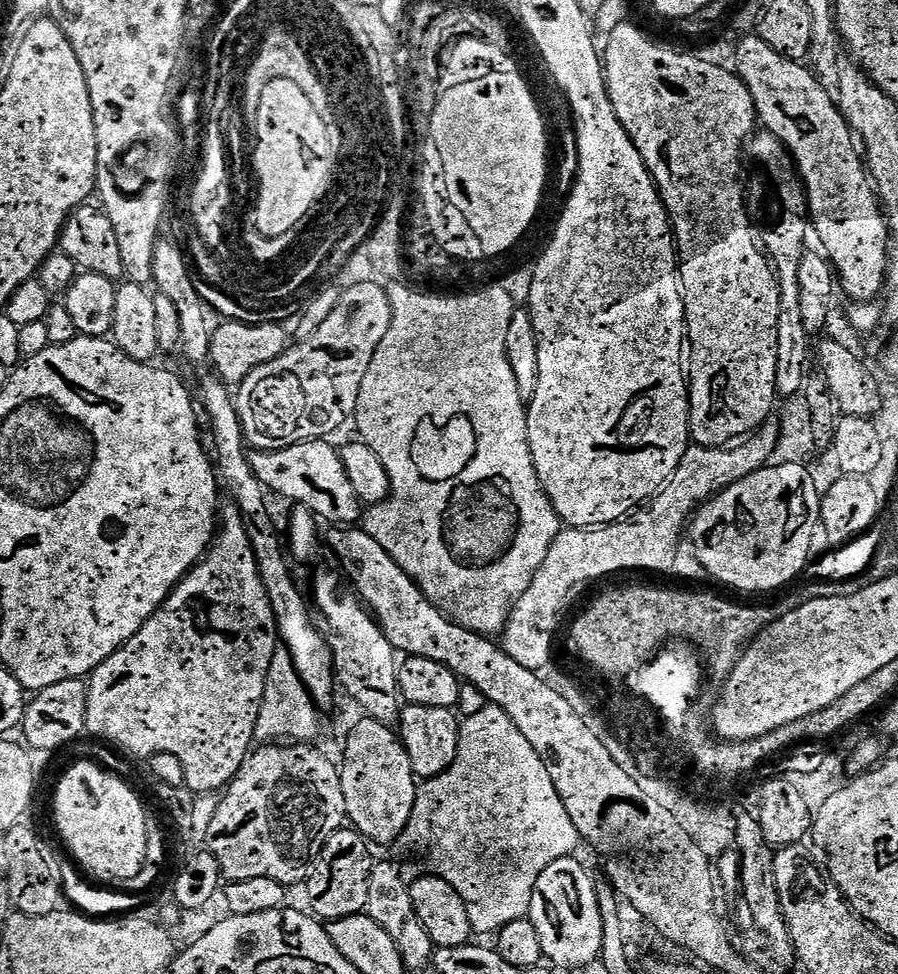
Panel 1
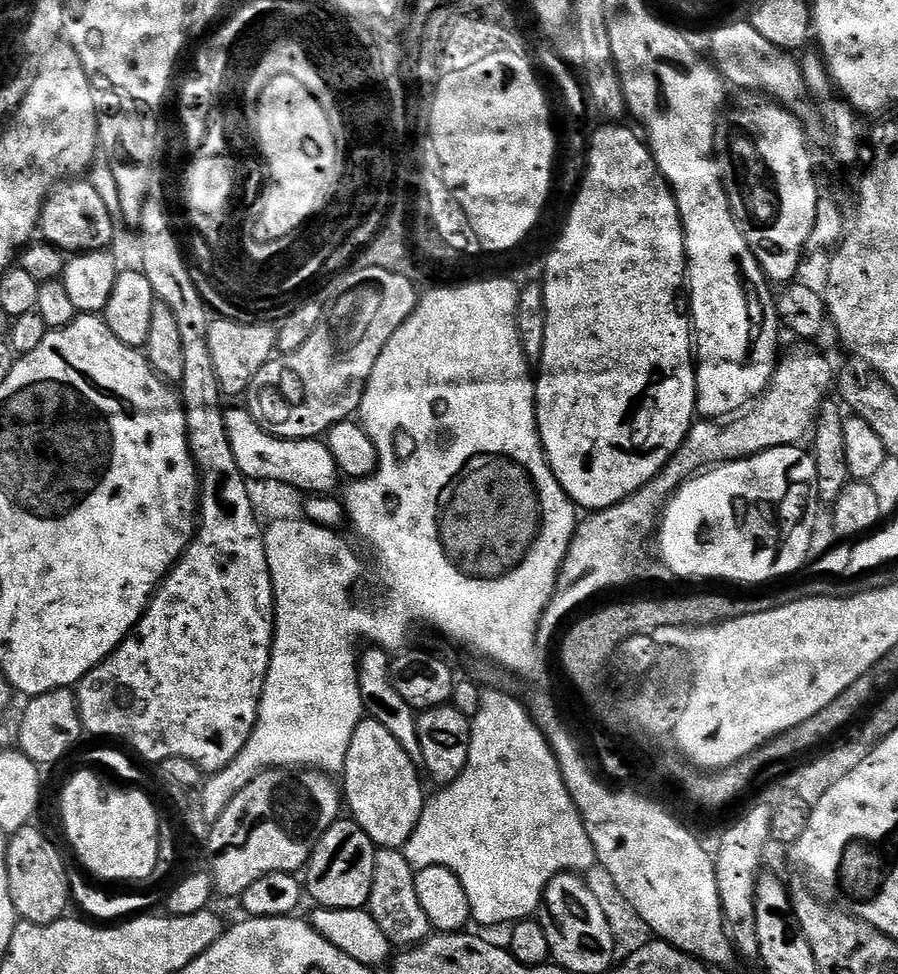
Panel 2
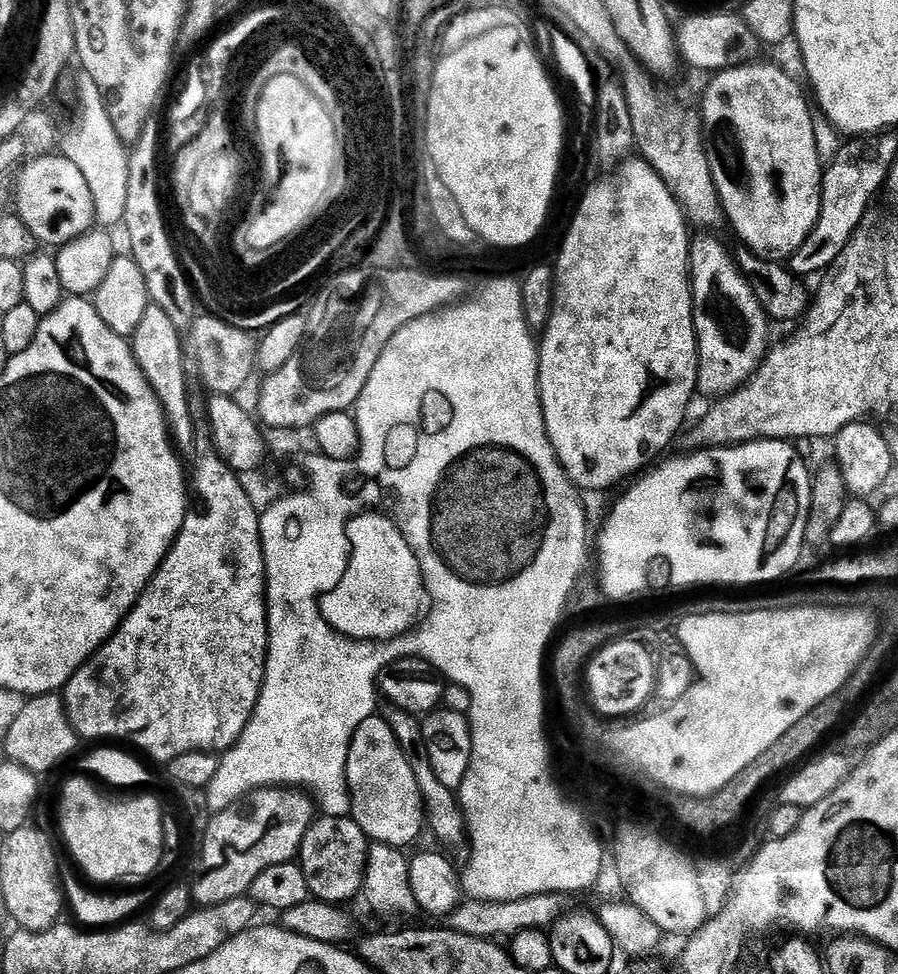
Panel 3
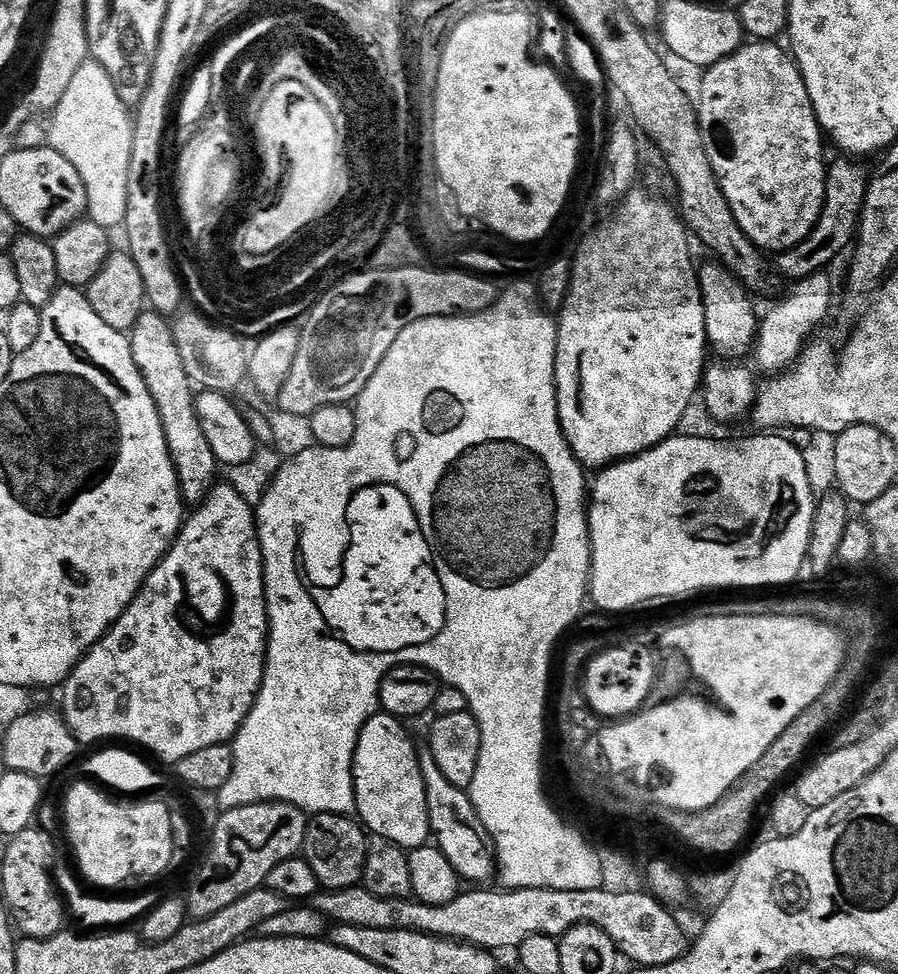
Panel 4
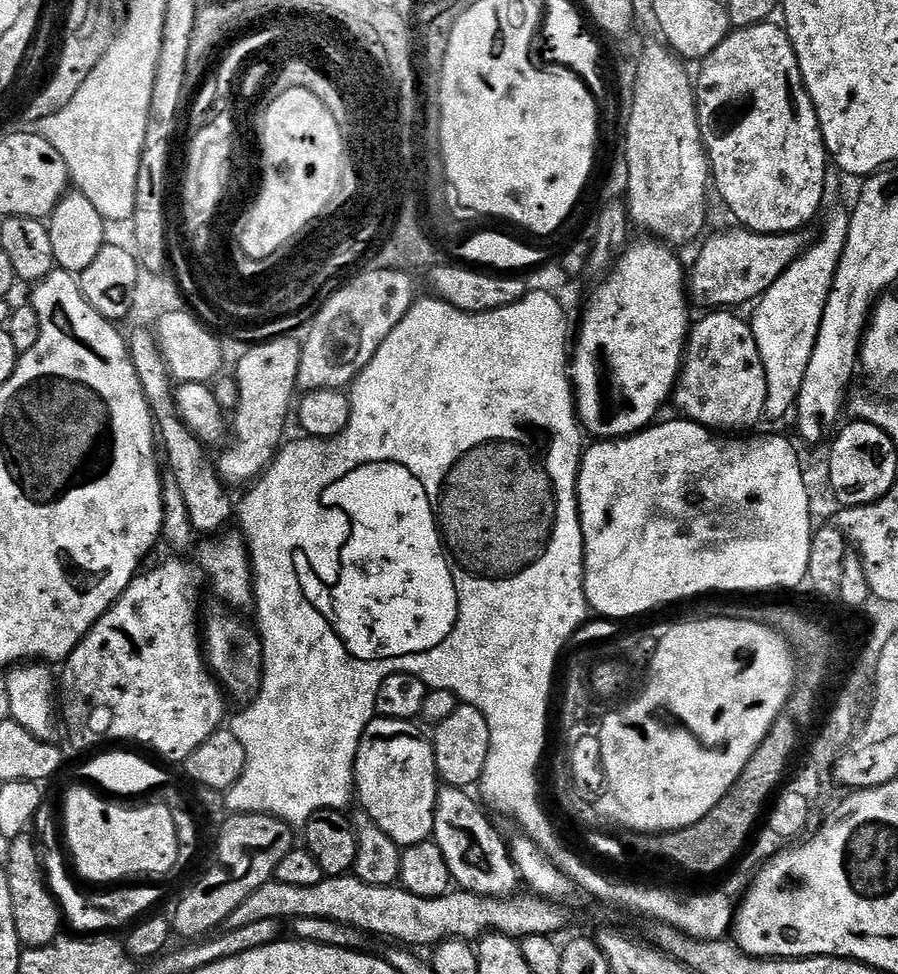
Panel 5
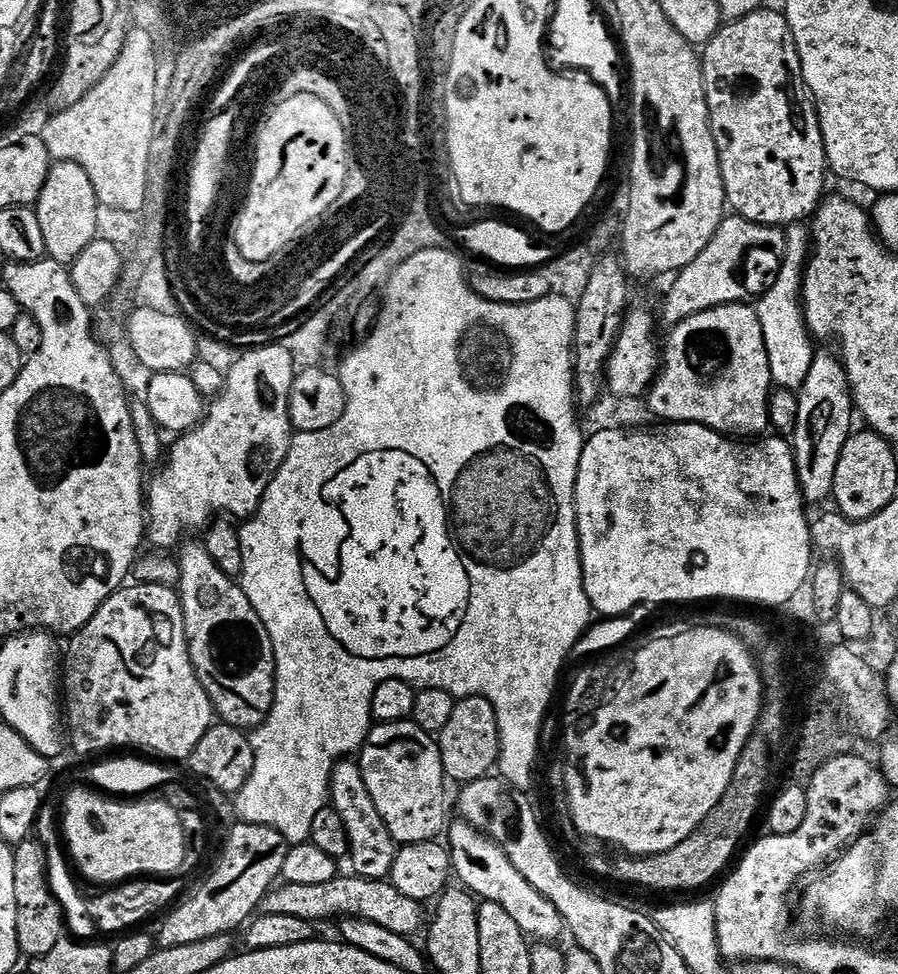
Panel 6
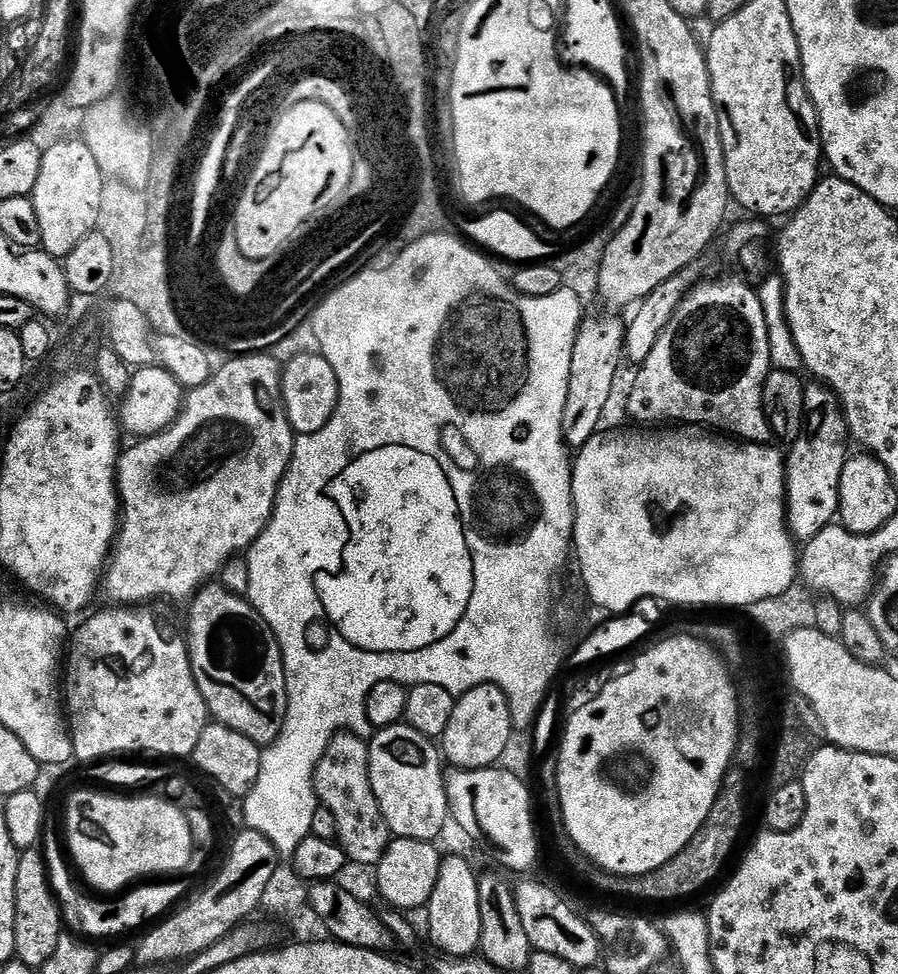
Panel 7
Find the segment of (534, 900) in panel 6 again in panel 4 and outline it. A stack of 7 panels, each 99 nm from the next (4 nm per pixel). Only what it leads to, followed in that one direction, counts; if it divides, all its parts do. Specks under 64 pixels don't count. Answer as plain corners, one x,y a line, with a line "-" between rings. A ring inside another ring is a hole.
426,746
417,747
420,759
422,782
426,786
426,806
432,827
435,847
446,854
450,866
460,876
461,881
493,879
496,872
496,848
492,845
491,834
478,818
472,805
472,797
463,788
455,788
438,770
434,754

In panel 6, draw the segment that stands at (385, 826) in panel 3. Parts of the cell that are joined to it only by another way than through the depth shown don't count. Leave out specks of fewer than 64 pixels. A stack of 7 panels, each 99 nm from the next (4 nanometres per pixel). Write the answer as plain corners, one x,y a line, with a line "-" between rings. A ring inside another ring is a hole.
411,719
399,720
393,724
377,723
364,747
358,753
358,763
366,790
386,822
386,830
395,838
397,845
417,844
436,840
445,831
444,784
446,777
439,743
433,733
422,730

